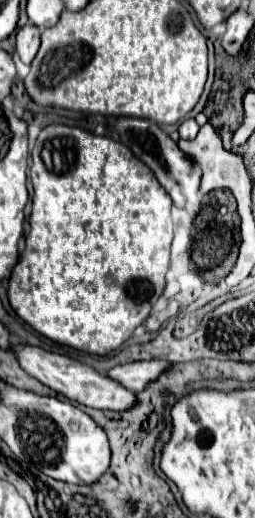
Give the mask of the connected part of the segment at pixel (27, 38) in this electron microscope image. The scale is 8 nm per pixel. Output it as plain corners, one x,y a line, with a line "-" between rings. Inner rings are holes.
24,25
16,35
16,53
22,61
32,61
40,47
40,31
34,25

